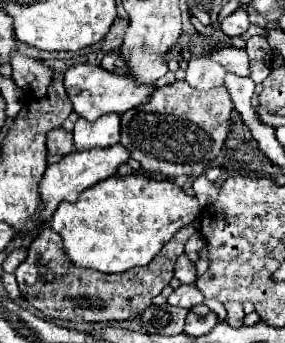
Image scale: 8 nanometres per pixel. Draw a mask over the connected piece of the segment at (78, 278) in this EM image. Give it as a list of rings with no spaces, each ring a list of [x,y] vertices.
[[[196,222],[180,228],[180,232],[176,232],[176,236],[152,260],[152,264],[144,268],[132,268],[124,274],[104,274],[90,268],[74,266],[68,254],[64,252],[60,234],[56,234],[50,226],[46,226],[32,240],[28,248],[28,258],[16,268],[16,280],[22,296],[48,318],[72,320],[72,322],[130,320],[140,316],[140,312],[144,312],[144,308],[152,304],[150,300],[158,296],[164,286],[168,286],[168,282],[174,276],[176,258],[184,254],[184,242],[196,230],[198,230]]]

